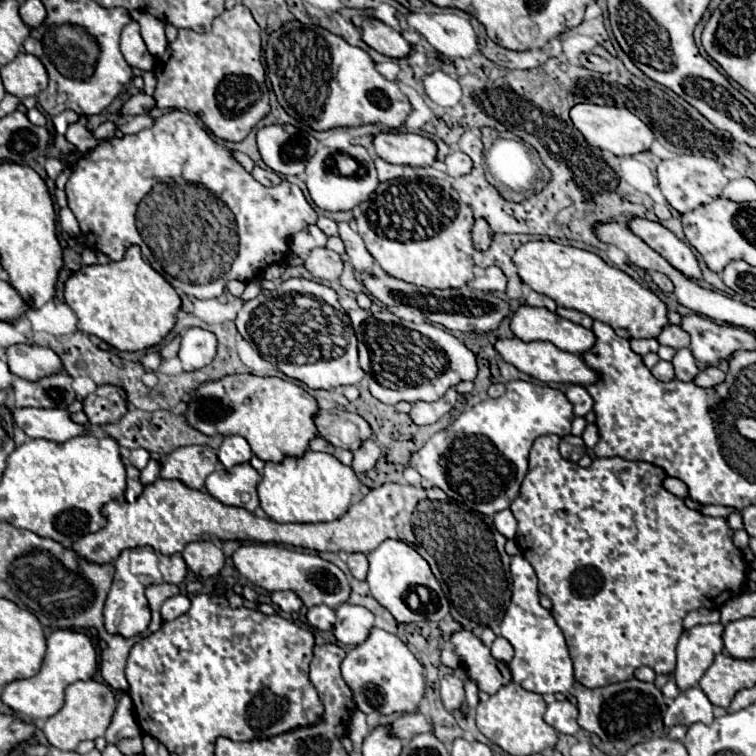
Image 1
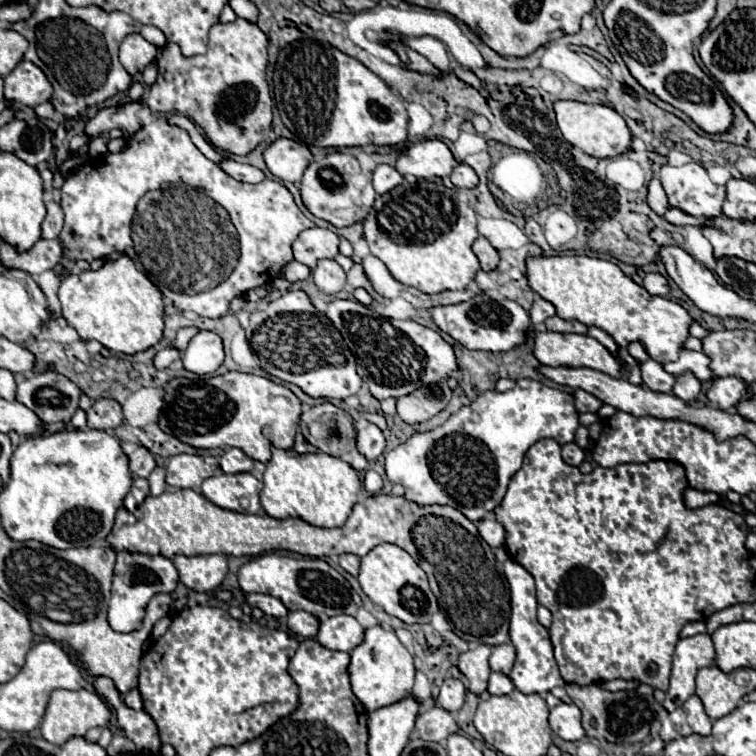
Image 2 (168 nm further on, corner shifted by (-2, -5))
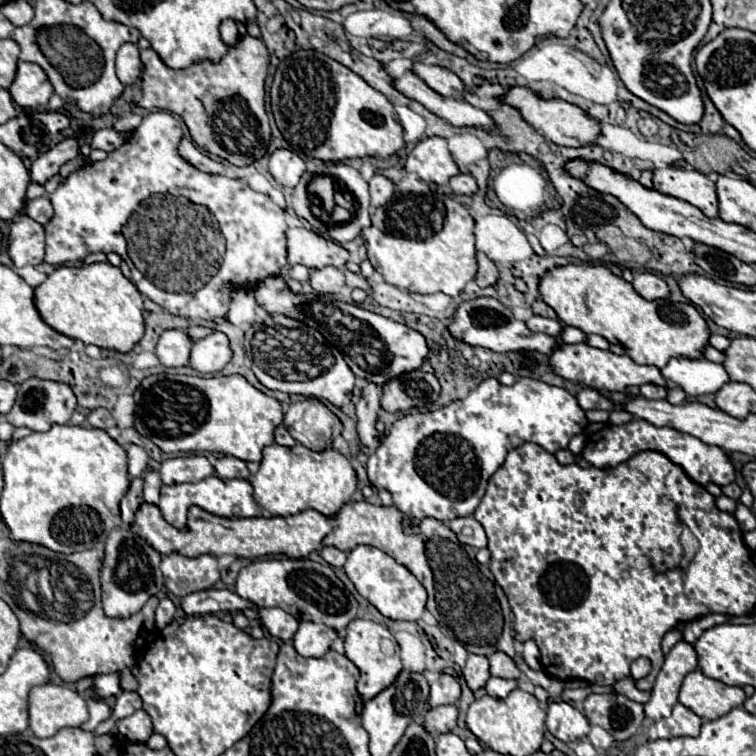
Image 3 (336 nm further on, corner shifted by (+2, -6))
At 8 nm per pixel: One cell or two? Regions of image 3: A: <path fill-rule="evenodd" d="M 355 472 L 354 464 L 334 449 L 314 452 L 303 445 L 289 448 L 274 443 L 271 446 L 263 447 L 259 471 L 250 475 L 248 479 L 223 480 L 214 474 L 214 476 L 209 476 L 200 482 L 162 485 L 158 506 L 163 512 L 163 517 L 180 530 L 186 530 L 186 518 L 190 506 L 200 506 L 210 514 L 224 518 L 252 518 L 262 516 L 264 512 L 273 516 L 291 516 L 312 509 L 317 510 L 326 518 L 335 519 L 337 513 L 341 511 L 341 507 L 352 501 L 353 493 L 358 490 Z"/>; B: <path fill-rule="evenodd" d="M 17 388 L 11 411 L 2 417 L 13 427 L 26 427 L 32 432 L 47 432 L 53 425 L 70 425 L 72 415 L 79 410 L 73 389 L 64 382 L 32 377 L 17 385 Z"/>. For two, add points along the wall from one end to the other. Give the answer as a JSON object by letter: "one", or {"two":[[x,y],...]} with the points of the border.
{"A":{"two":[[248,478],[253,489],[252,496],[254,501],[263,512]]},"B":"one"}

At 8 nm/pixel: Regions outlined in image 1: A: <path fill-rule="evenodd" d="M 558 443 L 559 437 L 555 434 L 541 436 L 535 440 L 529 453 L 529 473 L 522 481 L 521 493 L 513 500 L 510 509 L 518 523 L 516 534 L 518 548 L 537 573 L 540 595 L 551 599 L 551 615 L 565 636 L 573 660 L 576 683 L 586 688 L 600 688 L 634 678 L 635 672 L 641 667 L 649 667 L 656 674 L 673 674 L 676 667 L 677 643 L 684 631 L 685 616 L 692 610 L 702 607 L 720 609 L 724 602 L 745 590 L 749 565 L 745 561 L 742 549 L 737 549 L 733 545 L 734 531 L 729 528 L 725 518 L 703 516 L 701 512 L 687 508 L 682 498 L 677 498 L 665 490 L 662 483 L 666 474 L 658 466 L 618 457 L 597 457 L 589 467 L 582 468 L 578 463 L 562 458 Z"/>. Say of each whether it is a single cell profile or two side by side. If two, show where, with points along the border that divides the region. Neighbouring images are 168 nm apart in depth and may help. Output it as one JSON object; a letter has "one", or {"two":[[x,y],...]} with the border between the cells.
{"A":"one"}

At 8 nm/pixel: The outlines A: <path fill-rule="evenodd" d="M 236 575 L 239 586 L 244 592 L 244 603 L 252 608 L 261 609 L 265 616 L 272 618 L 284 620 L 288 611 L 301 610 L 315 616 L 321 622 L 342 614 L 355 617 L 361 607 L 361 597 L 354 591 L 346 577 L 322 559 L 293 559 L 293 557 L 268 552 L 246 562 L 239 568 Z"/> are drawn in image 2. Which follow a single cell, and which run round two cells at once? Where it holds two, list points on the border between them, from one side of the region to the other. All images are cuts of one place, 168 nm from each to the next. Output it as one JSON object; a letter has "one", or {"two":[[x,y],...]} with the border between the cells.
{"A":{"two":[[244,593],[263,592],[276,596],[288,610]]}}

